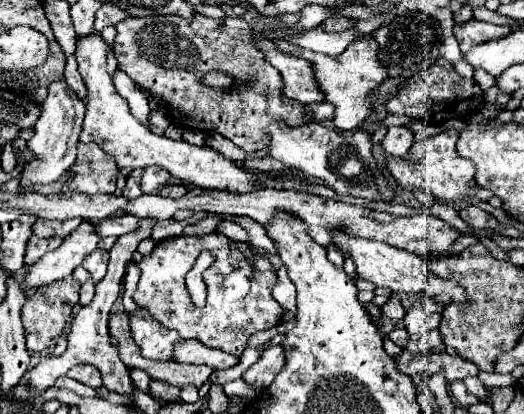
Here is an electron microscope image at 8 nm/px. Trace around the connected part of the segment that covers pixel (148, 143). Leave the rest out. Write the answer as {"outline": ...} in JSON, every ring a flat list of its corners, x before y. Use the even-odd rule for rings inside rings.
{"outline":[[98,31,88,33,76,43,76,61,80,75,86,81,88,87,88,105,86,105,86,119,82,125,82,135,80,143,96,143,106,157,114,159,118,169,132,171,136,167,150,167,150,165,162,165,172,173,172,177,178,177,186,183,194,183,196,187,202,189,220,189,220,191,230,191,230,193,250,193,264,189,264,181,296,181,300,185,308,185,310,181,304,179,302,175,296,173,286,173,286,175,272,175,272,173,254,173,246,171,244,167,238,167,232,159,224,157,220,151,210,149,210,147,198,147,190,145,186,141,174,141,164,135,152,133,146,125,142,125,132,113,130,105,124,97,118,95,112,75,106,71,106,61,108,61,108,43,102,39]]}

